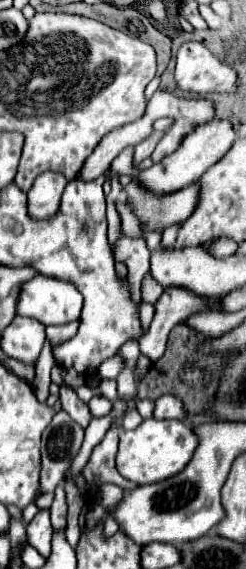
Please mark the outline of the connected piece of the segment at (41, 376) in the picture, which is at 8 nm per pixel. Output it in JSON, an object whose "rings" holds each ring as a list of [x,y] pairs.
{"rings":[[[46,339],[35,366],[36,374],[32,383],[34,393],[40,402],[45,402],[50,394],[51,370],[56,365],[54,358],[49,358],[49,353],[51,353],[51,345]]]}

